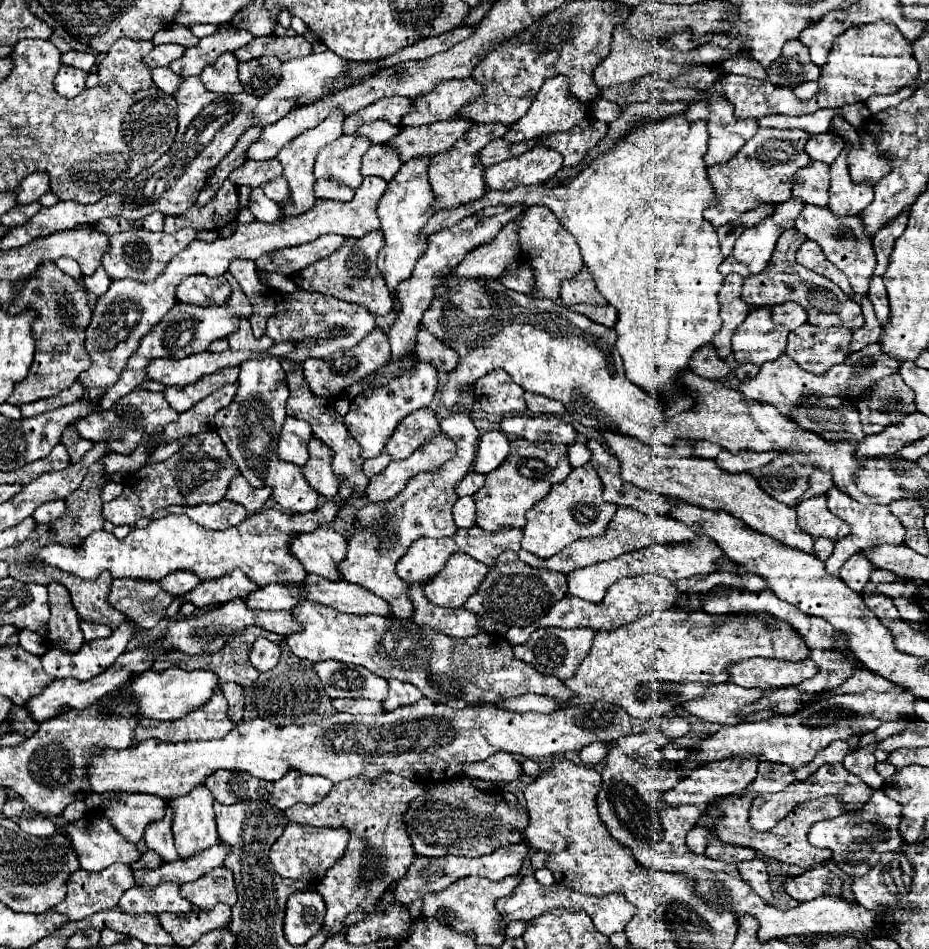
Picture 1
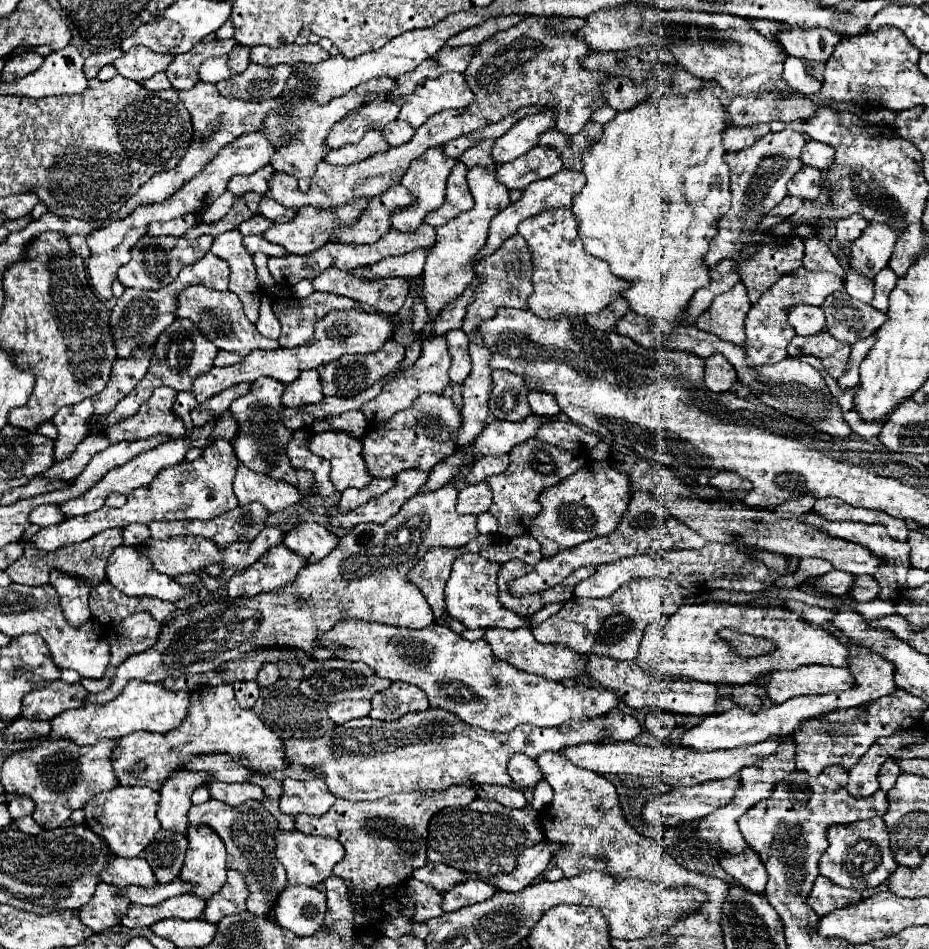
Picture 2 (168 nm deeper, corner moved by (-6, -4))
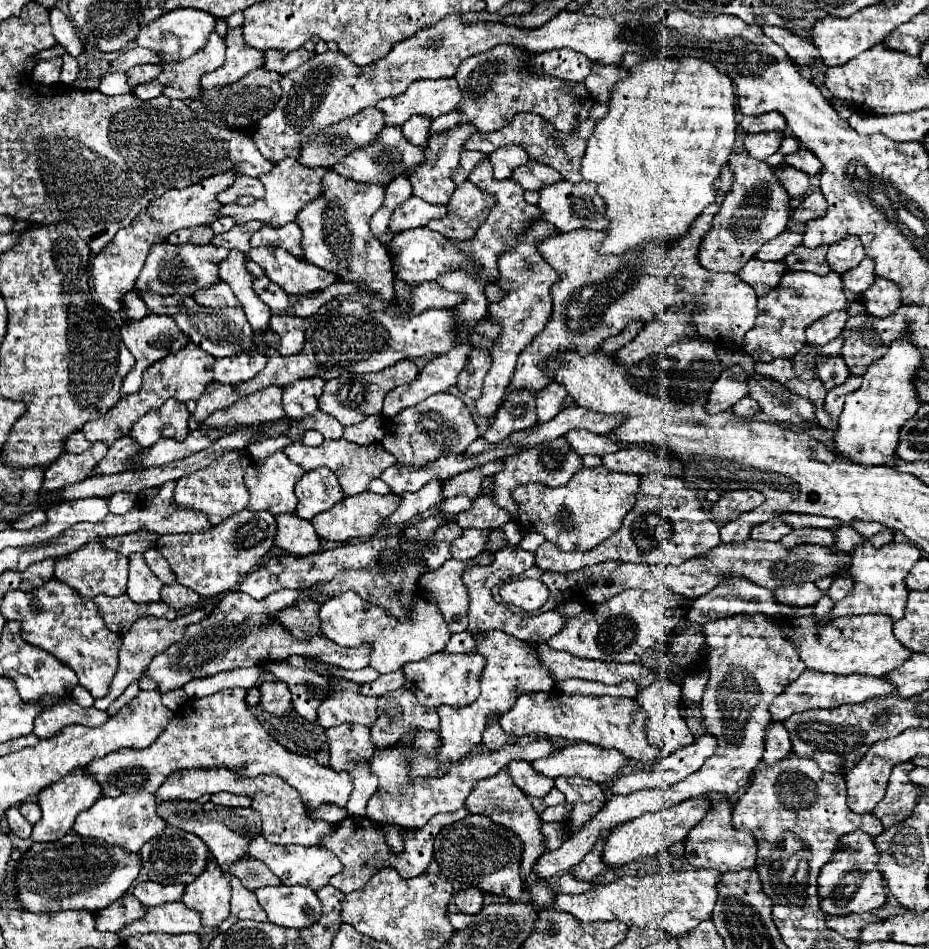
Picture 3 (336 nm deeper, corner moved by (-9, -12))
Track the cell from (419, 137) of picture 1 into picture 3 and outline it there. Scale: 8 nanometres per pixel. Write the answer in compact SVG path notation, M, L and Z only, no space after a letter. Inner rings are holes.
M518 114L508 126L504 126L498 132L490 132L490 134L476 132L474 136L468 138L468 142L464 144L464 150L478 150L478 152L490 154L490 152L494 152L500 146L518 144L518 146L526 148L526 152L528 152L530 158L534 158L534 160L538 160L542 164L548 164L554 170L558 170L564 176L564 180L568 180L568 182L580 182L582 180L580 162L584 158L586 142L588 142L588 136L592 134L594 126L596 126L594 120L586 118L586 122L582 122L582 126L578 126L578 130L574 130L574 134L562 134L560 130L554 130L554 126L550 126L550 122L546 122L538 114Z

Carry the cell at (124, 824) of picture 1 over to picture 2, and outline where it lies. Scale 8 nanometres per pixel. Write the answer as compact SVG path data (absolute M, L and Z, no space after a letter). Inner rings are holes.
M117 786L109 792L101 792L95 798L91 798L85 804L85 824L107 840L111 850L119 856L133 858L139 856L155 838L155 834L161 830L161 824L157 820L157 804L159 804L159 794L147 786L143 788L127 788L127 786Z

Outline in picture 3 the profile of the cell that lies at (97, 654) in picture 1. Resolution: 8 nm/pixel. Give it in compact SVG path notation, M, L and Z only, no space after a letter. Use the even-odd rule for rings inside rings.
M208 602L206 606L194 608L194 610L188 612L186 616L178 616L178 618L172 620L172 622L170 622L170 620L162 620L162 618L150 618L150 616L140 618L138 622L134 622L134 626L122 636L124 642L122 642L122 648L120 648L120 664L118 664L116 678L114 678L114 682L112 682L112 686L110 686L110 692L108 692L102 700L96 700L96 702L94 702L94 708L106 710L132 682L136 682L136 680L144 674L146 666L152 662L152 658L154 658L156 654L164 652L170 644L178 642L178 638L182 638L182 634L184 634L184 630L186 630L186 626L190 626L190 624L200 622L202 618L206 618L206 614L210 614L210 610L214 610L216 604L218 604L218 602Z

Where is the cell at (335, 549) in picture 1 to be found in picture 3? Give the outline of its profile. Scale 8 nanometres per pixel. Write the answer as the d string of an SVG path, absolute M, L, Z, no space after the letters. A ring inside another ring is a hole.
M278 514L276 526L278 532L274 544L284 552L292 556L308 556L320 552L320 538L308 520L302 520L296 514Z

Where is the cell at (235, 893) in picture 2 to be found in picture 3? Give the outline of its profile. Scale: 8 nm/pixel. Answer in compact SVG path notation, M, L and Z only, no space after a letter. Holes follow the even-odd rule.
M230 876L230 886L232 886L232 900L230 900L230 918L220 924L220 932L226 932L234 922L238 920L256 920L256 922L266 922L266 912L260 908L256 902L254 892L246 890L244 884Z

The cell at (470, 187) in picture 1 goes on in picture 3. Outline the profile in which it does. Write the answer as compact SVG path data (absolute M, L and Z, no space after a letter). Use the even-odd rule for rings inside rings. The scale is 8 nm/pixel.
M466 180L454 190L448 204L448 214L442 220L428 222L426 226L454 242L470 240L476 236L478 228L488 218L488 212L494 204L494 194L482 192Z

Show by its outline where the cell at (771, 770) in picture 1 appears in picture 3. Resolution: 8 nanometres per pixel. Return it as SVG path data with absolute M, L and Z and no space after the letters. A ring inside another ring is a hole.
M772 722L770 726L766 726L766 734L764 734L766 742L764 742L764 762L766 764L774 764L782 758L786 758L792 752L792 744L788 738L788 732L784 728L782 722Z

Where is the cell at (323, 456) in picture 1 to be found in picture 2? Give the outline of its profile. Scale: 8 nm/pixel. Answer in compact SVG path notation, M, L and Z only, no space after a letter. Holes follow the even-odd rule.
M321 432L309 442L309 450L331 462L331 484L337 492L347 488L365 488L371 476L361 454L361 440L353 440L343 432Z

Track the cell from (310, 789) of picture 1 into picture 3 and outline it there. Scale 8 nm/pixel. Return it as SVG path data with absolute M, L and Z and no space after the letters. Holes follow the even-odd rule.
M320 806L316 810L308 810L308 816L314 820L326 820L326 822L338 824L348 816L348 812L346 808L338 808L338 806Z

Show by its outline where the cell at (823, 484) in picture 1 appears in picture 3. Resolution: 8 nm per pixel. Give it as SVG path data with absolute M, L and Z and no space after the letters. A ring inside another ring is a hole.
M774 516L774 518L770 518L768 522L754 526L754 528L752 528L752 532L750 532L750 538L752 538L752 540L780 542L780 540L782 540L782 536L784 536L784 534L788 534L790 530L792 530L790 526L786 526L784 522L780 522L780 518L778 518L778 516Z

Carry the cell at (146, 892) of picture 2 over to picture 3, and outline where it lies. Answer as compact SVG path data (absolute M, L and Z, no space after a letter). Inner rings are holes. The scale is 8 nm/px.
M124 896L118 902L110 904L106 910L96 912L96 930L98 932L118 932L122 926L142 918L144 906L134 896Z

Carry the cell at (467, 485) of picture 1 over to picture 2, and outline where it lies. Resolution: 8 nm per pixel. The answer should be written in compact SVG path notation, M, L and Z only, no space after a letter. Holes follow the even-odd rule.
M487 482L469 484L459 492L457 498L459 514L481 514L487 512L489 506L491 506L491 488L487 486Z

